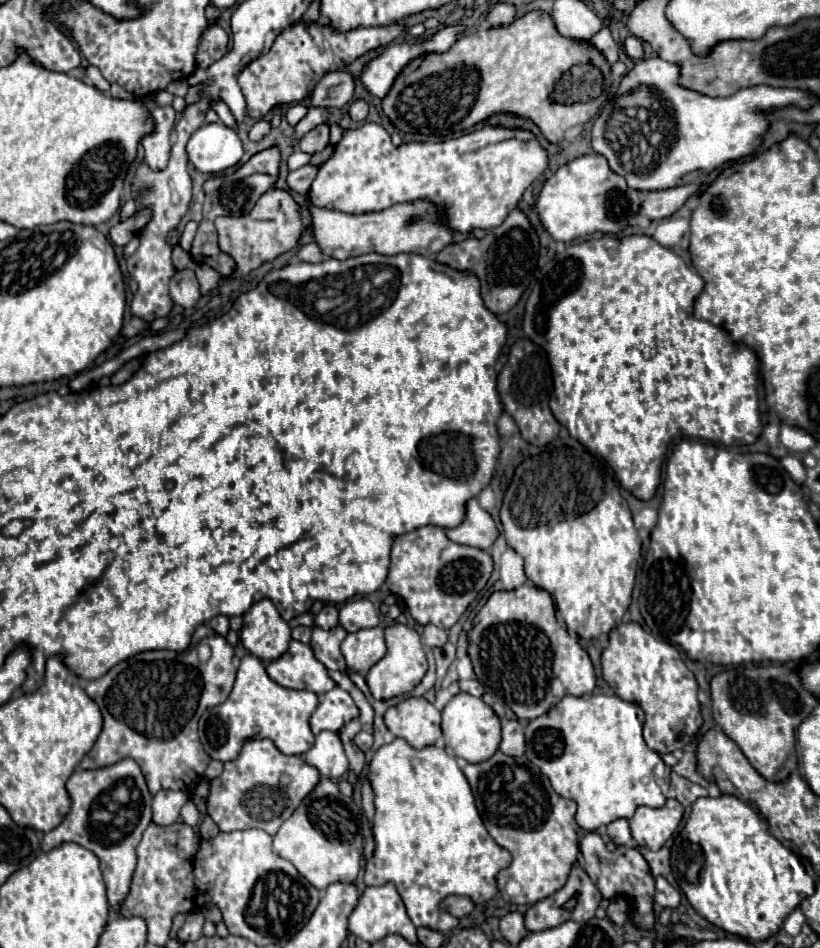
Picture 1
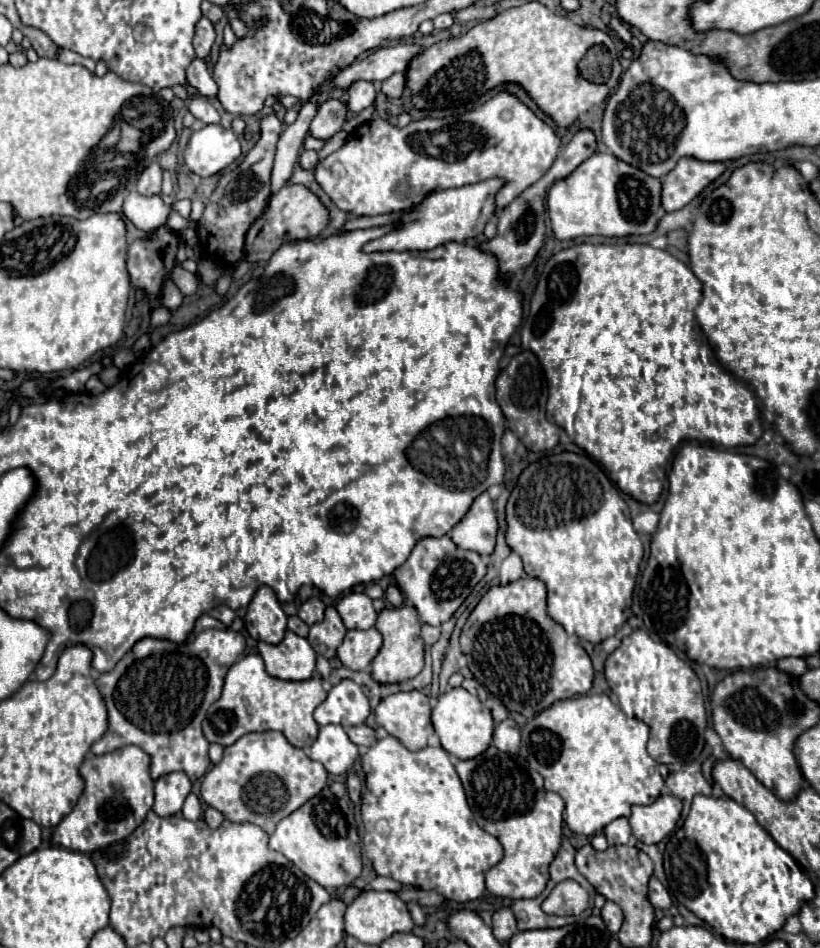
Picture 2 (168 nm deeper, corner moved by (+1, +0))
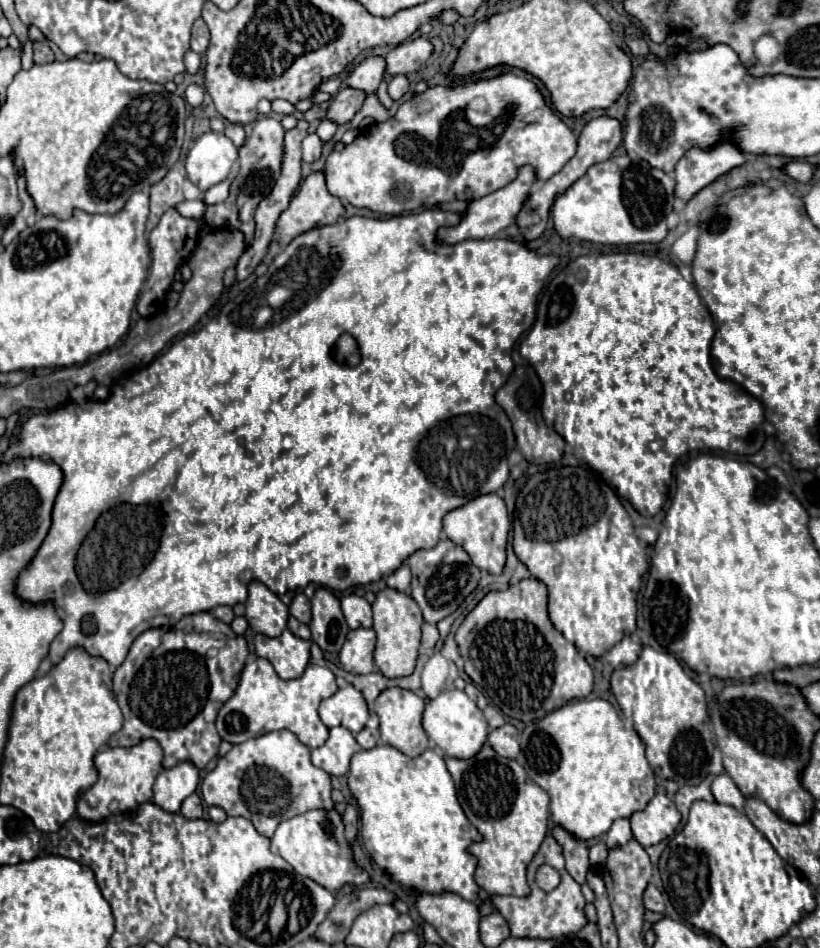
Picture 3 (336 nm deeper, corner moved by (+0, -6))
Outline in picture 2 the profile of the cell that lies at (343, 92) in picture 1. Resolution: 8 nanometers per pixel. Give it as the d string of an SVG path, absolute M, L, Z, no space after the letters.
M409 44L409 46L387 46L379 48L359 60L355 60L351 66L339 70L329 80L329 90L347 90L353 82L369 80L369 82L383 82L389 76L397 72L405 72L411 58L415 58L421 52L421 46Z

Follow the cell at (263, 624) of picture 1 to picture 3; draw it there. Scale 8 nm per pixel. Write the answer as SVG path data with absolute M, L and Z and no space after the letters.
M262 582L248 584L246 620L254 632L266 636L280 636L286 630L288 606Z

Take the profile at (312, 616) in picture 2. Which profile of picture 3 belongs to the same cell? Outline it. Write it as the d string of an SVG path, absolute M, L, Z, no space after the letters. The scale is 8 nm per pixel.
M296 594L294 600L290 602L290 614L298 618L302 624L310 624L310 618L312 618L310 600L304 594Z

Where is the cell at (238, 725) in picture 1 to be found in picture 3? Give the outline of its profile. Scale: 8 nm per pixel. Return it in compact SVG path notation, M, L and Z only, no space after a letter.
M256 658L242 670L234 696L220 708L216 728L222 740L240 744L250 736L262 736L272 730L290 730L308 748L318 748L328 738L328 728L318 716L318 704L338 690L332 670L310 662L300 678L282 680L266 658Z

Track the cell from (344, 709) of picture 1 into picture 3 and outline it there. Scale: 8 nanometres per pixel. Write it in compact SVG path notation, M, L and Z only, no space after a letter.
M352 684L340 688L334 696L326 698L320 704L318 712L328 728L344 726L354 734L360 732L368 720L368 706L364 704L364 696L360 696L360 692Z

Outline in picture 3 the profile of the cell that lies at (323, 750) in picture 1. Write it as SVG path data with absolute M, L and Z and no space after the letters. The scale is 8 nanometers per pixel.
M336 726L330 730L330 738L320 748L312 750L312 764L332 776L342 776L348 772L350 758L360 750L354 734L344 726Z

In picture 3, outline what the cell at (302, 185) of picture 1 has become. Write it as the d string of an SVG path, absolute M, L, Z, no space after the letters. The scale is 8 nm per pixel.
M308 134L302 142L302 158L304 162L314 162L320 158L320 150L322 150L322 140L318 138L318 134Z

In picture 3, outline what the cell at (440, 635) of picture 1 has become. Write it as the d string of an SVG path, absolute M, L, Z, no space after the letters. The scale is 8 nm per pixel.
M424 624L422 626L422 648L430 650L438 642L438 628L434 624Z

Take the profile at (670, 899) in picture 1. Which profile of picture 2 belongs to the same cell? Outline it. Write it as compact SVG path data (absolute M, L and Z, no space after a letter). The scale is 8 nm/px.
M655 876L649 880L649 902L655 908L661 908L661 910L665 910L665 908L671 906L671 896L669 896L667 888Z

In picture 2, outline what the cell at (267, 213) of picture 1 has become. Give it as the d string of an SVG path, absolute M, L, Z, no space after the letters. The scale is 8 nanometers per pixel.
M285 184L279 192L269 196L265 212L253 222L245 238L245 260L247 262L267 262L275 250L279 250L287 242L295 240L311 240L315 238L327 224L327 210L319 202L319 198L299 184Z

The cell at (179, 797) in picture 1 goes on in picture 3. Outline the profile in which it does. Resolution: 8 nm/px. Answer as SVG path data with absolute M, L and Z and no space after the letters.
M182 760L172 768L164 768L154 782L154 802L166 812L178 812L186 796L196 792L200 782L200 770L190 762Z

